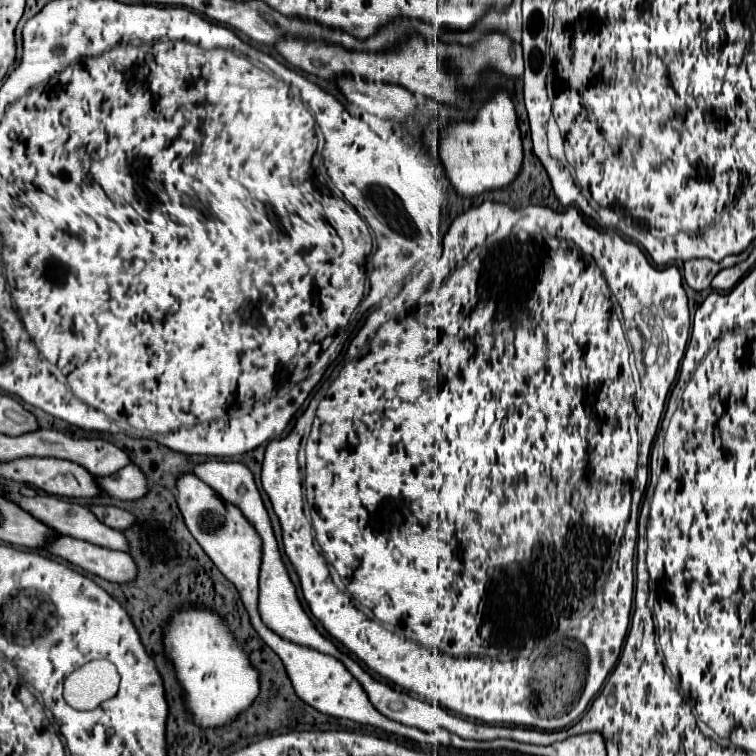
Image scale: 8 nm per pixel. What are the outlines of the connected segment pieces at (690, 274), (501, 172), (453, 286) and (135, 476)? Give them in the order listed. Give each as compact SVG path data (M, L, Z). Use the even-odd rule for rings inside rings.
M738 254L736 258L724 258L724 262L688 260L688 262L684 264L684 282L686 282L692 290L696 290L696 292L706 290L706 288L710 286L712 278L714 278L720 270L724 270L724 268L728 268L728 266L734 266L734 264L742 262L744 258L746 258L746 254Z
M496 92L492 100L480 106L474 122L460 122L450 126L440 140L440 158L444 158L446 174L462 196L478 196L486 190L498 190L510 184L522 166L522 140L514 102L506 92Z
M482 202L480 206L470 208L452 220L442 244L442 256L436 260L434 266L428 266L426 272L420 274L422 288L414 288L408 294L404 294L406 290L402 288L396 298L388 300L386 304L380 304L380 308L374 310L380 312L378 320L372 320L370 324L368 318L362 330L356 334L352 346L358 346L358 352L342 367L340 374L328 388L326 396L322 398L321 393L316 394L308 408L297 418L296 426L290 434L282 440L272 440L266 446L266 456L262 462L262 488L268 494L276 516L280 518L284 552L300 578L302 594L308 602L310 612L320 622L324 622L322 626L330 636L340 640L370 670L404 688L418 699L444 706L454 714L462 714L464 718L472 718L486 724L540 728L548 732L562 730L574 724L584 714L592 698L600 692L606 676L610 674L621 654L628 633L634 596L632 568L638 538L636 523L648 484L650 453L660 418L664 413L666 396L674 378L678 376L680 362L686 351L690 330L688 298L682 288L682 278L676 266L668 266L664 270L652 268L644 252L634 242L626 242L618 232L600 232L588 226L576 208L568 208L564 212L554 212L544 206L526 206L524 210L512 210L506 204ZM632 378L637 386L635 394L632 394ZM562 606L566 606L566 612L568 606L592 608L588 614L580 614L580 622L576 622L576 628L568 632L586 646L586 654L588 650L592 650L592 654L588 654L586 666L586 654L580 642L562 640L552 646L546 656L534 662L534 674L530 680L530 704L528 662L524 662L524 658L528 658L528 654L532 654L536 646L548 646L550 634L554 634L556 624L560 624Z
M128 464L124 470L98 478L98 484L106 490L106 494L118 500L140 500L148 494L148 480L144 472L136 464Z

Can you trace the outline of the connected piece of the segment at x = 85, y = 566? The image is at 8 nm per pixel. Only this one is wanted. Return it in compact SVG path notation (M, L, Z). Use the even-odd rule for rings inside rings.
M58 536L50 546L48 552L68 560L70 564L80 566L82 570L96 574L108 582L132 582L136 576L136 564L132 556L126 552L116 552L108 548L100 548L88 544L84 540L76 540L70 536Z

